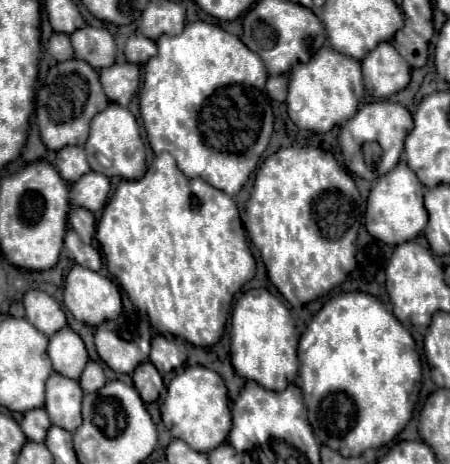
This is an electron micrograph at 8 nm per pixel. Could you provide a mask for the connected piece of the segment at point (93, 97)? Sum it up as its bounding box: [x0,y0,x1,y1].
[37,59,109,151]

